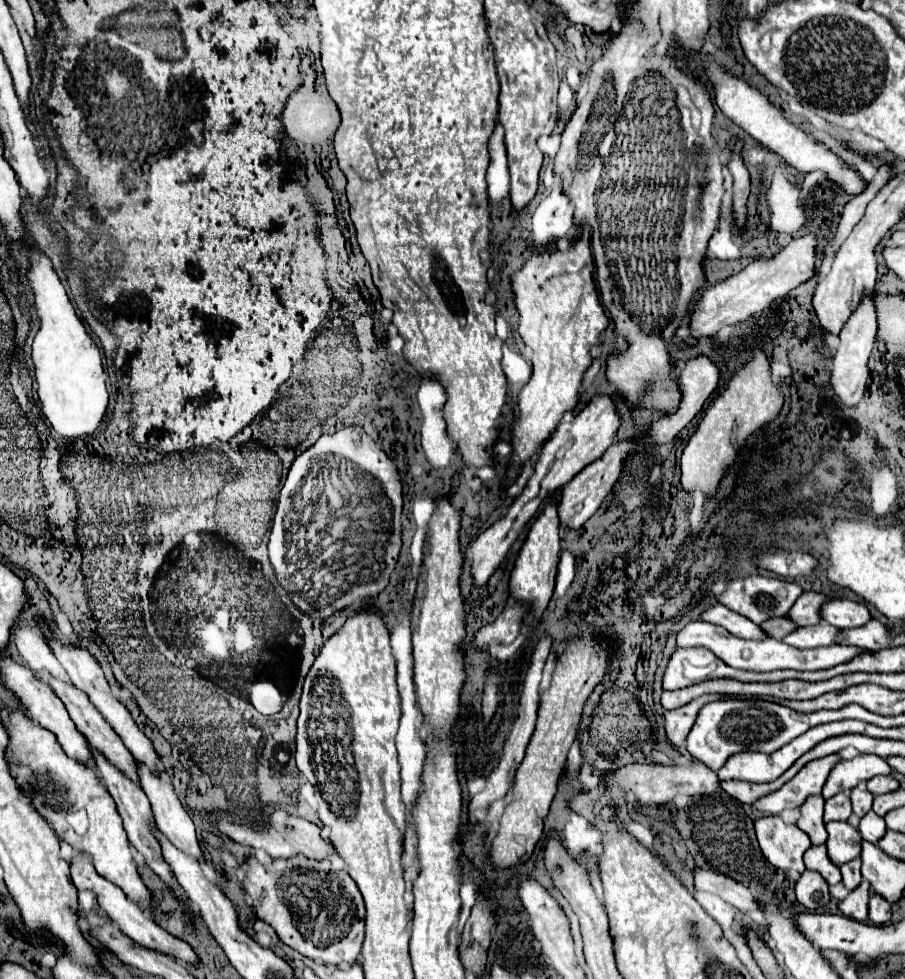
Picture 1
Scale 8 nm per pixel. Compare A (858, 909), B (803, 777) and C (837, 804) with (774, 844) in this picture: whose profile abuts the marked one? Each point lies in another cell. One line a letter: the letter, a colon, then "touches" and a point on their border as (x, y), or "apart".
A: apart
B: touches (770, 813)
C: apart

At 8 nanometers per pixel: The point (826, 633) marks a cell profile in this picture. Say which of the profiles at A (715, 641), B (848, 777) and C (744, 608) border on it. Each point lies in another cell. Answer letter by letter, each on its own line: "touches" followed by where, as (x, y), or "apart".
A: touches (806, 648)
B: apart
C: apart

